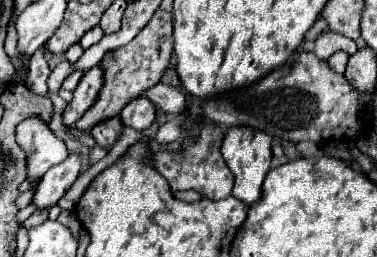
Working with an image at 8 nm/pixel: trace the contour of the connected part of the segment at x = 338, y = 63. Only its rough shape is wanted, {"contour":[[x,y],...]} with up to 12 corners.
{"contour":[[335,51],[329,57],[333,71],[343,73],[347,65],[345,51]]}

